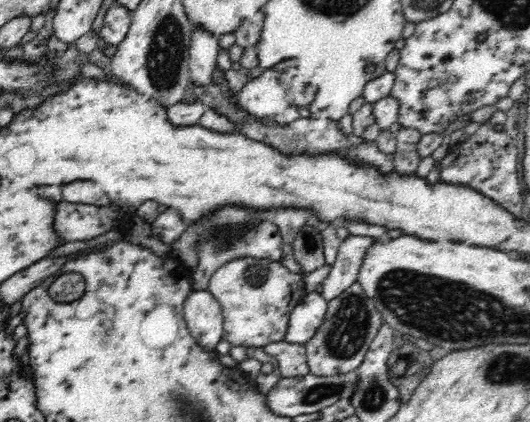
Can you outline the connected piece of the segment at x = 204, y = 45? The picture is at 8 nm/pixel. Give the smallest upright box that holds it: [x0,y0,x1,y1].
[189,29,218,87]

